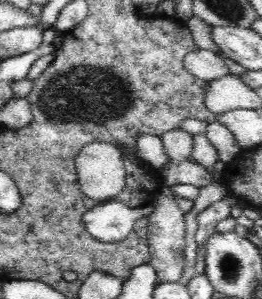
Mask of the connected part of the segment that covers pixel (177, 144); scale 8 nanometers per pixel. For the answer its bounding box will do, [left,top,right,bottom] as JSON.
[157,127,213,188]

